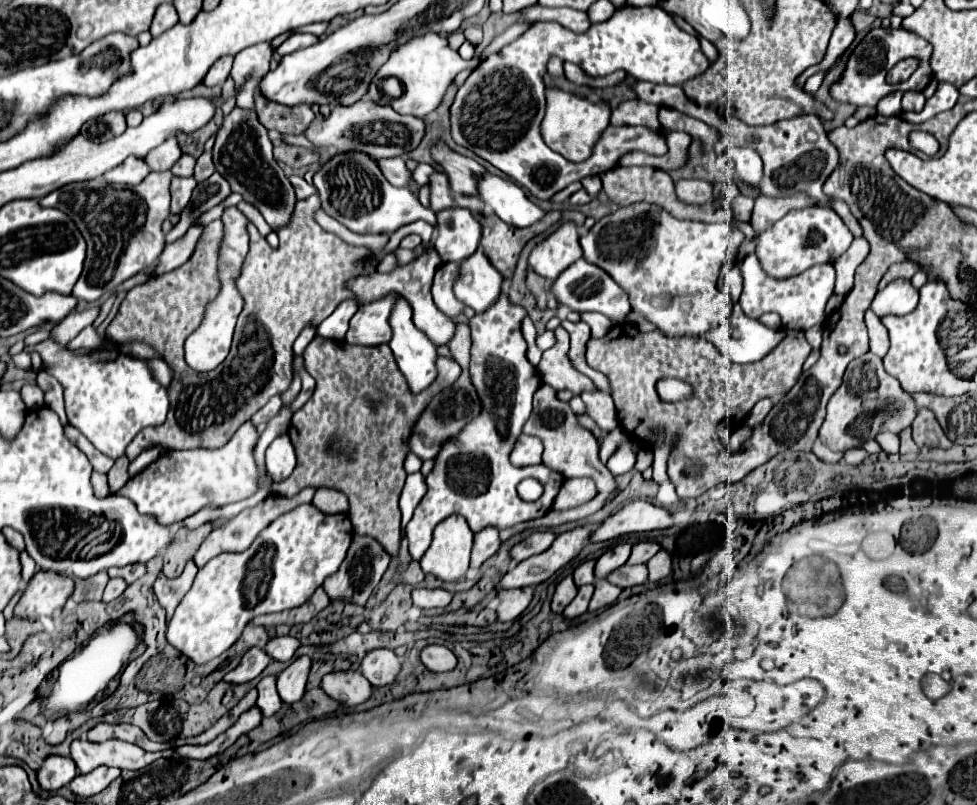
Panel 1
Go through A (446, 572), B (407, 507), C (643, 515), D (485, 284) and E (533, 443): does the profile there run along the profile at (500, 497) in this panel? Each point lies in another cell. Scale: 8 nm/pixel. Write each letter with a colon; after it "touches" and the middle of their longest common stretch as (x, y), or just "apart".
A: touches (442, 521)
B: touches (417, 504)
C: apart
D: touches (491, 306)
E: touches (518, 465)

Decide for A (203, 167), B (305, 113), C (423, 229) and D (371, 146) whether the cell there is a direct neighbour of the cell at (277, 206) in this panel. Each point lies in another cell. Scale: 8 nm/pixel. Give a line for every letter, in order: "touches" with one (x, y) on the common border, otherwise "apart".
A: touches (213, 162)
B: touches (261, 122)
C: apart
D: apart

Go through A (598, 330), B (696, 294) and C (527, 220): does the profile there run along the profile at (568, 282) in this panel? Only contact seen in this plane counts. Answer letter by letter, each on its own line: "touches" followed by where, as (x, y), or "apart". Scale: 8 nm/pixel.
A: touches (600, 313)
B: touches (612, 278)
C: apart

